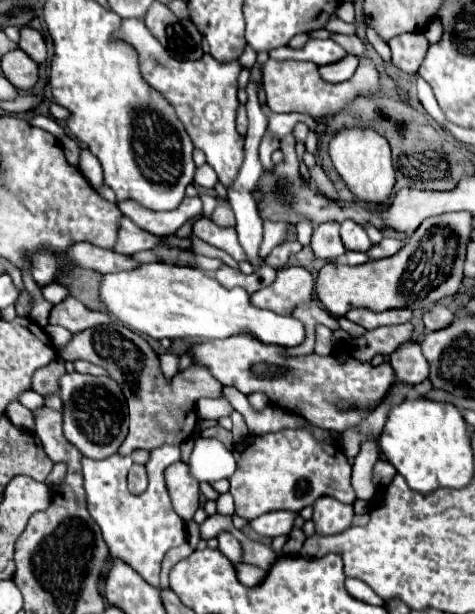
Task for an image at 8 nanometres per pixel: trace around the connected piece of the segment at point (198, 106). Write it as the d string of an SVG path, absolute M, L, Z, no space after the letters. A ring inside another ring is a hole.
M124 20L122 28L114 36L136 48L144 80L148 80L148 84L160 90L164 98L174 104L176 114L184 122L194 146L206 154L208 164L218 174L218 180L230 188L244 162L244 138L238 136L234 124L240 68L224 68L224 64L214 60L210 54L204 54L200 60L176 60L148 32L142 20Z

